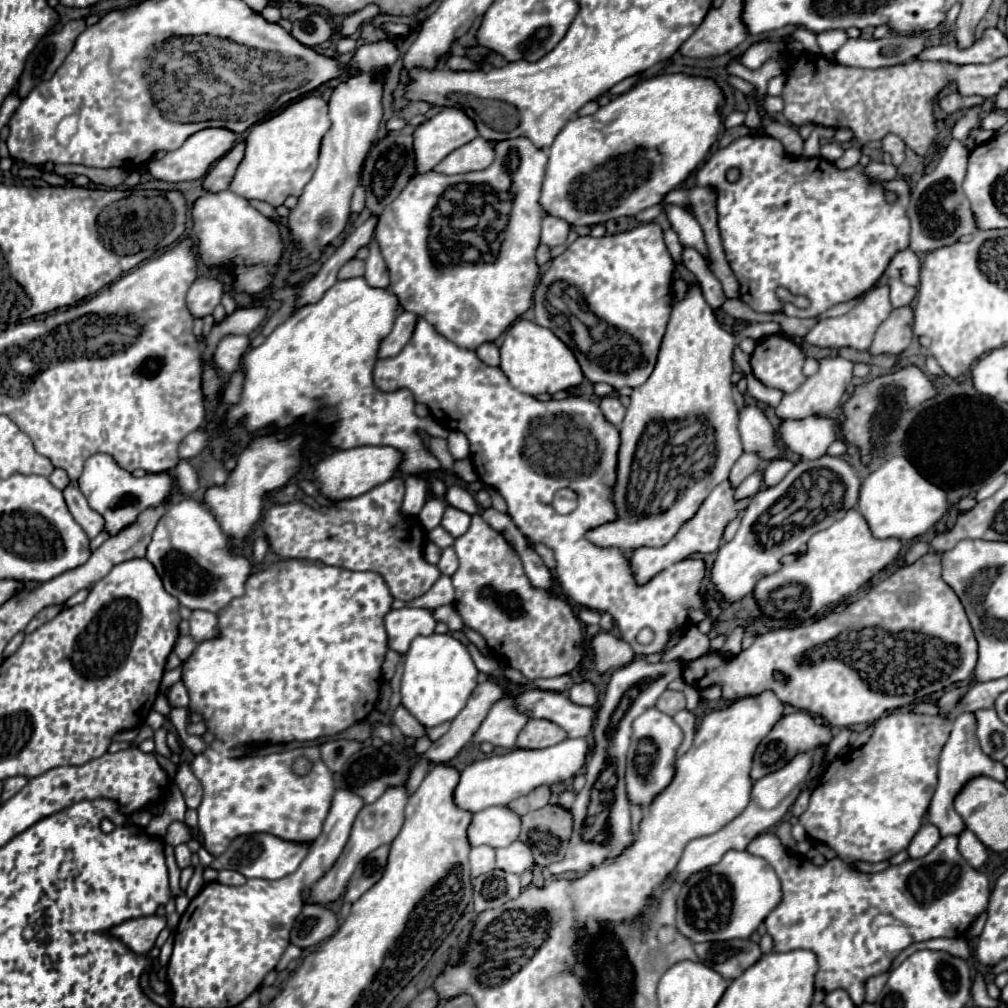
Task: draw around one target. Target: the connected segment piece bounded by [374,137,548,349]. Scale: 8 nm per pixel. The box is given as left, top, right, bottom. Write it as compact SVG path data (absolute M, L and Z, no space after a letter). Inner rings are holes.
M526 137L496 141L494 149L496 161L486 171L466 175L428 171L416 175L394 203L386 205L378 215L374 231L374 241L380 245L380 253L392 275L390 289L398 297L400 307L426 319L442 337L464 349L476 349L504 333L512 321L530 309L534 289L540 281L536 247L540 243L542 223L540 187L548 155ZM454 183L478 183L488 185L494 191L514 191L510 227L502 231L502 241L492 261L438 263L430 251L432 211L438 205L438 195Z

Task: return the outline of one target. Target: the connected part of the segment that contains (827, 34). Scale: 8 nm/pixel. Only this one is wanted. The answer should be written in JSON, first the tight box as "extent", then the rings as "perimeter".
{"extent":[818,31,848,55],"perimeter":[[[824,31],[824,33],[818,33],[818,45],[820,45],[824,55],[836,53],[846,41],[848,41],[846,31]]]}

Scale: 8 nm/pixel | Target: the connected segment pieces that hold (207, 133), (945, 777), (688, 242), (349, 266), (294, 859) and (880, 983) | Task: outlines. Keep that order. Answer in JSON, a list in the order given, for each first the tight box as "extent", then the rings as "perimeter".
[{"extent":[146,129,236,183],"perimeter":[[[202,129],[194,135],[190,135],[180,149],[166,153],[162,159],[152,159],[146,167],[154,179],[168,181],[168,183],[202,179],[206,175],[206,171],[212,167],[212,163],[216,163],[222,155],[226,155],[234,147],[234,143],[236,143],[236,135],[228,129]]]},{"extent":[926,713,1006,835],"perimeter":[[[962,713],[958,715],[958,719],[954,721],[954,729],[950,733],[950,739],[946,743],[946,747],[942,749],[940,755],[940,765],[938,765],[938,787],[934,791],[932,803],[928,807],[926,813],[926,821],[936,825],[940,835],[960,835],[964,831],[964,821],[962,817],[956,813],[954,809],[954,799],[958,797],[958,793],[964,789],[964,785],[980,775],[992,777],[996,781],[1006,781],[1006,767],[994,759],[986,759],[986,755],[982,755],[982,749],[978,747],[978,737],[976,737],[976,727],[974,727],[974,715],[972,713]]]},{"extent":[666,205,710,263],"perimeter":[[[668,205],[666,213],[668,213],[668,221],[670,221],[672,229],[680,237],[680,243],[684,247],[694,247],[706,259],[706,263],[710,263],[710,251],[704,243],[704,233],[702,233],[698,221],[694,219],[694,215],[690,211],[682,209],[680,205]]]},{"extent":[338,259,364,279],"perimeter":[[[350,259],[342,271],[338,271],[338,279],[354,279],[354,277],[362,277],[364,275],[364,261],[360,259]]]},{"extent":[218,833,310,879],"perimeter":[[[254,833],[254,835],[242,835],[236,837],[230,847],[218,857],[222,869],[234,869],[242,871],[246,877],[260,877],[260,879],[282,879],[298,869],[302,859],[306,857],[310,849],[310,843],[294,843],[294,841],[284,841],[276,835],[270,833]]]},{"extent":[866,973,888,1003],"perimeter":[[[882,973],[882,975],[876,975],[876,977],[870,977],[866,981],[866,1003],[874,1003],[876,997],[880,995],[882,987],[886,985],[886,975],[888,973]]]}]

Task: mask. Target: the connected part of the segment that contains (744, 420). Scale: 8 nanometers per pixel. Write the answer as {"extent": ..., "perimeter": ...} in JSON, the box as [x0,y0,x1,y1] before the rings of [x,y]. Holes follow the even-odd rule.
{"extent":[738,405,781,459],"perimeter":[[[744,405],[738,411],[738,429],[740,429],[742,443],[744,443],[744,451],[754,451],[762,459],[776,459],[776,457],[780,457],[780,449],[778,449],[774,428],[777,437],[781,440],[779,435],[781,420],[777,424],[778,418],[774,414],[774,409],[771,409],[773,412],[768,411],[768,406],[762,411],[756,405]],[[770,422],[774,427],[770,425]]]}

